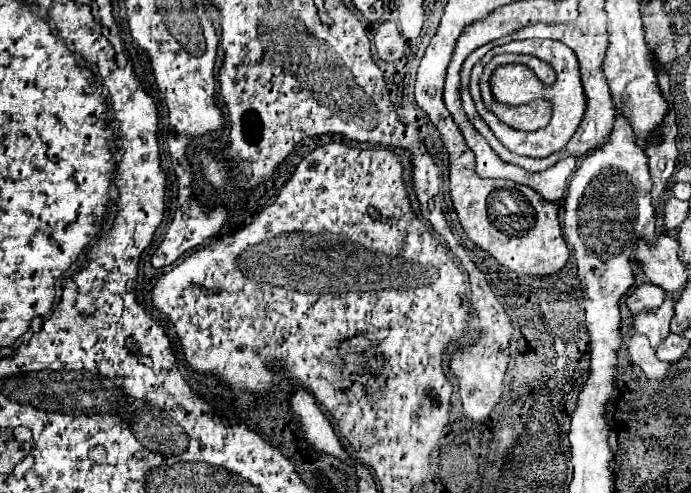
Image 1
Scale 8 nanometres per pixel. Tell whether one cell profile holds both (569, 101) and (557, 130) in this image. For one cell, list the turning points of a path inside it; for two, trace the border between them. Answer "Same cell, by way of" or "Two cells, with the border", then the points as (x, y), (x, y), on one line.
Same cell, by way of (561, 116)

